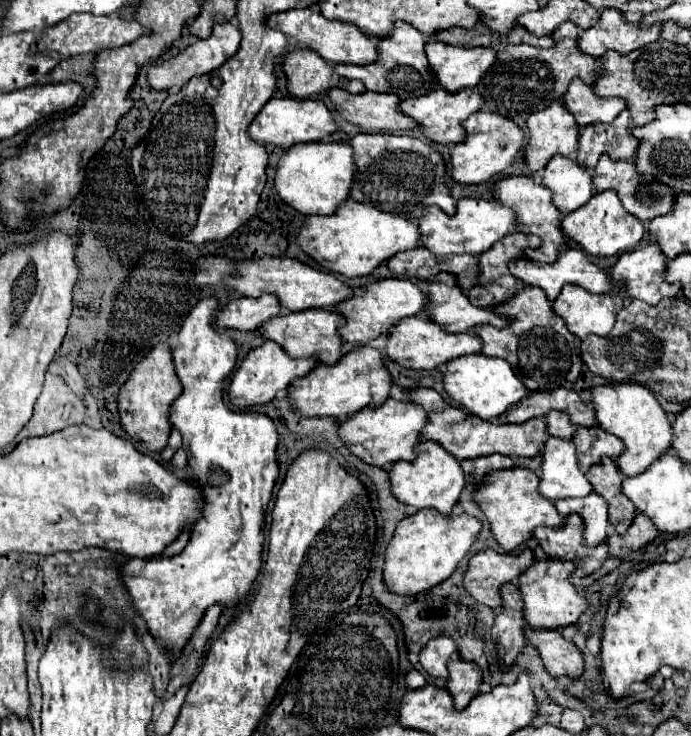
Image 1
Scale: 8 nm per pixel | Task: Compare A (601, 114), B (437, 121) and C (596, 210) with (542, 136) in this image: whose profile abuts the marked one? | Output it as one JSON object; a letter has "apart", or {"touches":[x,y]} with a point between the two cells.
{"A":{"touches":[571,111]},"B":"apart","C":"apart"}

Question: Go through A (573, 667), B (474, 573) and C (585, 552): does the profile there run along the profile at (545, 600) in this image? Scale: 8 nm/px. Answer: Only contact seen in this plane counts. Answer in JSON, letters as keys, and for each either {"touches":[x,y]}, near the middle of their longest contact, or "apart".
{"A":{"touches":[542,628]},"B":{"touches":[526,569]},"C":{"touches":[570,562]}}

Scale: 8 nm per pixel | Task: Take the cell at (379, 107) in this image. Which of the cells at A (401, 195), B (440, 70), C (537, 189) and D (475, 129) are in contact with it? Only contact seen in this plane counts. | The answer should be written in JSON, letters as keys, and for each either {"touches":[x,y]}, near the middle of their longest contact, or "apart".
{"A":{"touches":[380,132]},"B":"apart","C":"apart","D":"apart"}

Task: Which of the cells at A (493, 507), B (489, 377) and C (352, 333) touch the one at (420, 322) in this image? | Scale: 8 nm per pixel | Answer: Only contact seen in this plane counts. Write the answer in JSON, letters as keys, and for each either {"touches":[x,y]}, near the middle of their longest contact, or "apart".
{"A":"apart","B":{"touches":[459,356]},"C":{"touches":[401,320]}}

